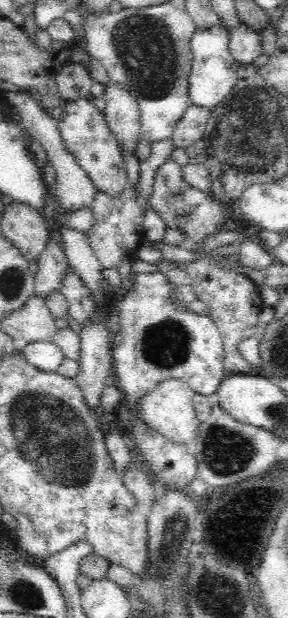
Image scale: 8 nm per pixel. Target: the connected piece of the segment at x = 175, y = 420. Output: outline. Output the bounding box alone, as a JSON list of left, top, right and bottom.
[137,378,199,444]

